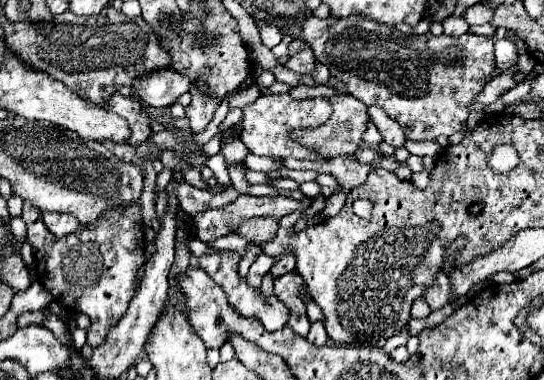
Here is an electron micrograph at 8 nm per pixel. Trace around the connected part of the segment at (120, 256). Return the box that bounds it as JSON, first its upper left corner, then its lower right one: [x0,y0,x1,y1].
[21,201,145,347]

